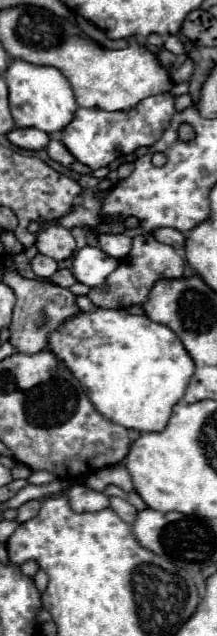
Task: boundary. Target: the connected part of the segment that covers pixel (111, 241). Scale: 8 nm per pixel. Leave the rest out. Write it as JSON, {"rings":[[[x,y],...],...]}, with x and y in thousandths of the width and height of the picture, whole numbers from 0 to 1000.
{"rings":[[[479,366],[479,369],[452,369],[452,388],[525,404],[525,407],[562,407],[581,404],[581,398],[599,395],[599,385],[608,385],[608,376],[571,366]]]}

